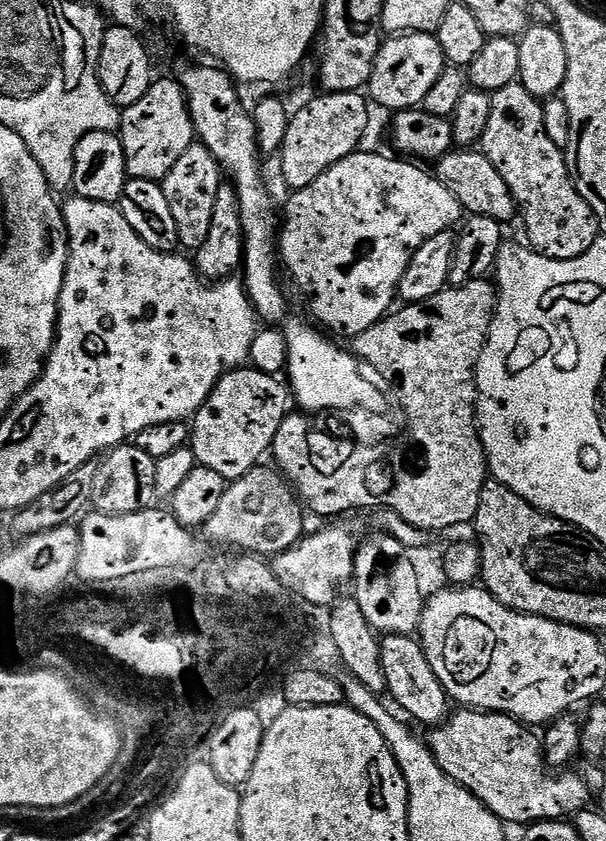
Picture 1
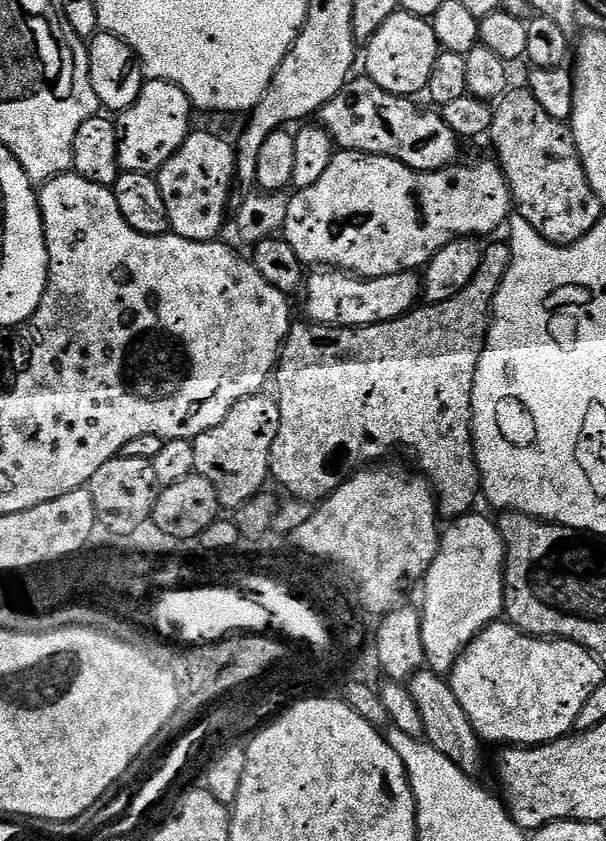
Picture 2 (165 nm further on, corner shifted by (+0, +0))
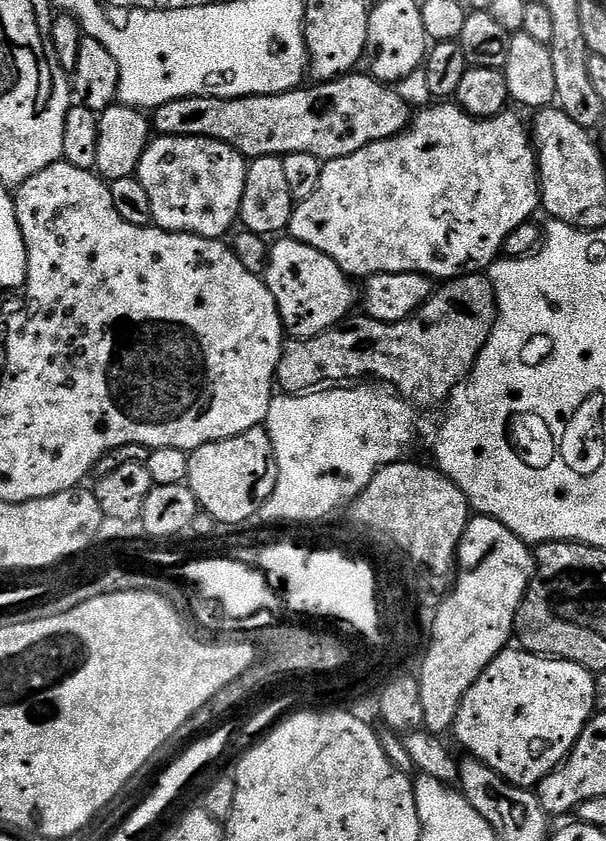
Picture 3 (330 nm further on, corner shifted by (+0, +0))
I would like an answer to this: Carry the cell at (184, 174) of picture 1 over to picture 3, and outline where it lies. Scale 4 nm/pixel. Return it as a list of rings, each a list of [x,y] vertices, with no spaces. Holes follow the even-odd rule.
[[[157,135],[142,154],[142,162],[135,177],[142,182],[146,195],[150,197],[150,206],[154,210],[152,224],[155,227],[161,228],[163,232],[189,232],[191,236],[218,240],[227,237],[237,227],[242,206],[242,190],[246,190],[248,166],[249,161],[245,157],[228,144],[217,140],[201,136],[186,138]]]

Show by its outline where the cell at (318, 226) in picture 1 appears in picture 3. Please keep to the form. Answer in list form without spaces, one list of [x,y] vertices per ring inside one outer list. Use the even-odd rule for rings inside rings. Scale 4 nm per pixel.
[[[436,102],[433,108],[425,112],[417,111],[414,119],[399,136],[392,136],[389,140],[374,142],[346,158],[329,160],[322,170],[322,182],[318,182],[318,190],[310,194],[310,198],[299,201],[293,207],[292,217],[287,231],[291,239],[302,242],[306,246],[314,246],[322,254],[326,254],[335,264],[347,274],[349,278],[367,278],[376,276],[380,272],[420,272],[423,276],[431,276],[433,281],[447,282],[458,276],[479,273],[496,263],[504,252],[504,243],[508,235],[518,226],[529,223],[532,216],[541,207],[540,203],[540,166],[538,152],[530,139],[530,128],[524,125],[520,116],[515,116],[512,110],[499,112],[496,116],[477,118],[464,111],[455,102]]]

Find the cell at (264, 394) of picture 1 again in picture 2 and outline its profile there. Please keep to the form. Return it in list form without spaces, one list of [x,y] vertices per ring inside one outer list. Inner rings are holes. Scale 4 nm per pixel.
[[[261,394],[238,402],[221,424],[192,441],[195,475],[214,486],[221,509],[239,510],[265,491],[264,483],[270,480],[270,446],[278,438],[279,425],[280,407],[271,395]]]

